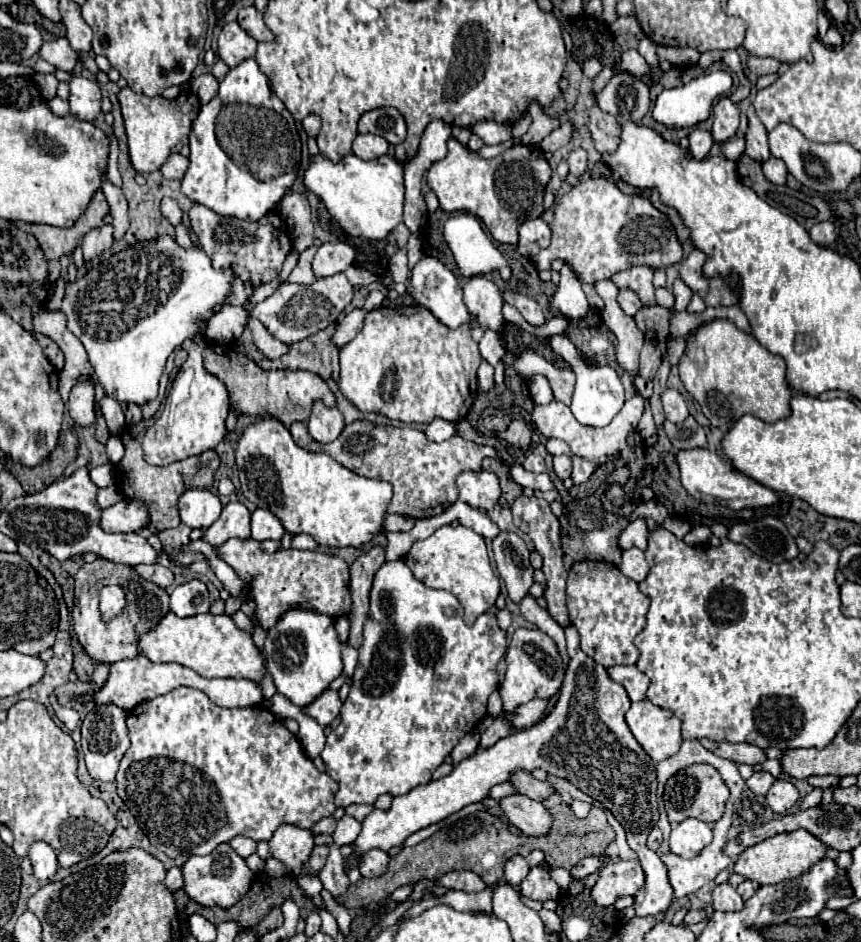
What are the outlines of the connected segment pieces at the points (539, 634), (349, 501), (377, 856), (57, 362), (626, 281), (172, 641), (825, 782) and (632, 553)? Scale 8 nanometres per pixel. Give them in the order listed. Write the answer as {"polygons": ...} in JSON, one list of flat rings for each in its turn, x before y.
{"polygons":[[[518,628,510,640,510,646,506,650,506,662,508,662,508,670,506,670,506,678,500,684,500,696,504,702,504,710,500,716,494,718,494,722,484,730,481,734,480,746,488,748,492,744,496,744,500,738,504,738,510,730,510,716,514,714,514,710,526,702,530,702,532,698,552,698,562,682,564,682,564,664,562,658,558,654,558,648,554,644,554,640,544,634,542,630,526,630,526,628]],[[262,416,260,422,244,430,236,446,236,466,240,474,242,492,250,502,254,502,258,508,268,508,270,512,274,512,282,520,286,532,290,534,306,532,314,536,314,540,320,546,356,546,358,548,360,544,372,540,382,528,386,506,390,504,390,498,392,498,392,486,388,482,362,478,352,470,344,468,340,462,336,462,332,456,324,452,314,454,300,448,292,440,288,428,274,416]],[[370,850,360,856,360,874,366,878,376,878,386,872,390,856,384,850]],[[36,334,36,340,40,342,46,358,54,364,54,368,56,368,56,370,62,370,62,368,64,368,64,356,62,356,60,348,54,344,54,340,50,340,48,336,42,336,42,334]],[[634,266,634,268,628,268,624,272,614,274,610,280,618,288,634,290,644,306,654,306,656,300,654,300,652,276,654,276,654,268,650,268,650,266]],[[168,612,156,624,156,628,138,634,138,648,148,660,162,664,176,662,192,668,204,678,248,678,260,682,264,676,264,658,256,650,252,636,236,628,232,618,226,614,198,614,190,618,178,618,174,612]],[[810,776,808,782,810,782,812,786,816,786,816,788,826,790,826,788,830,788,830,786,836,788,836,786,840,784,840,778,838,778,838,776]],[[630,548,622,552,622,562,620,562,620,572,628,578,632,578,634,582,642,582,648,576,648,562,644,558,644,552,640,548]]]}

